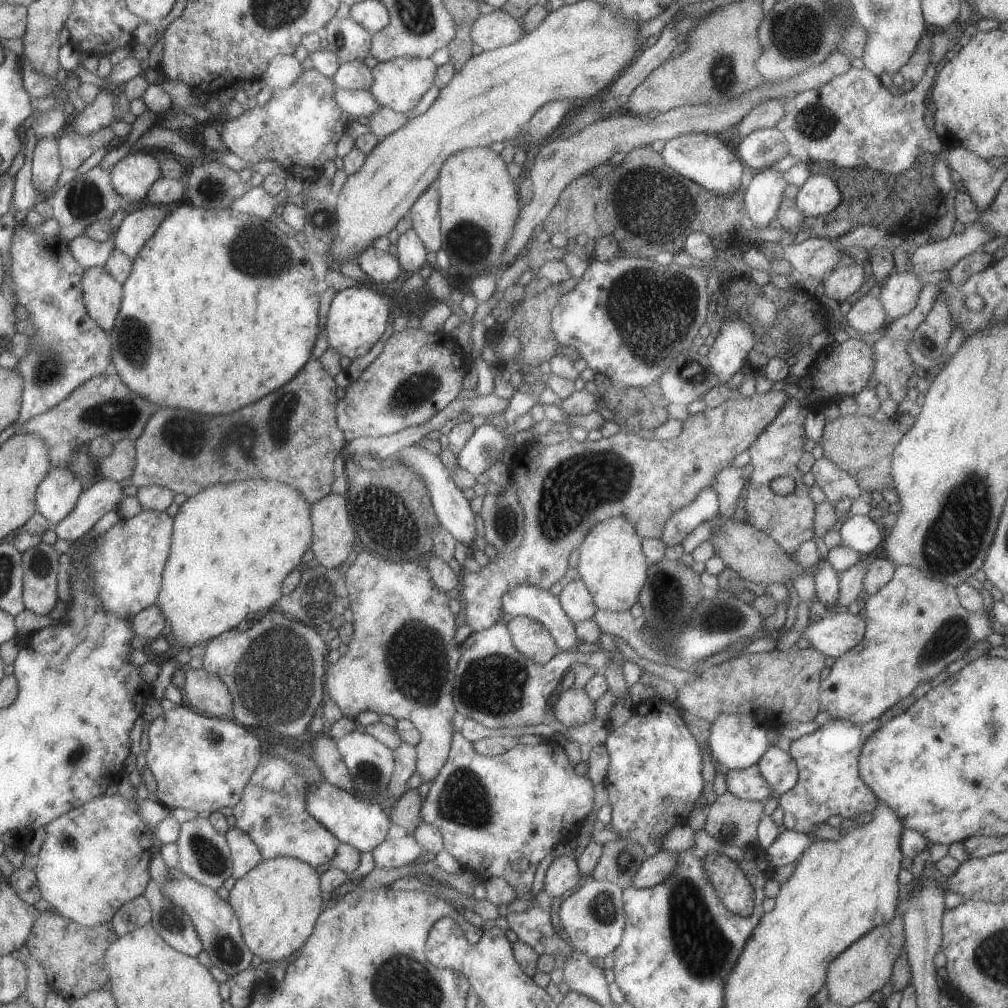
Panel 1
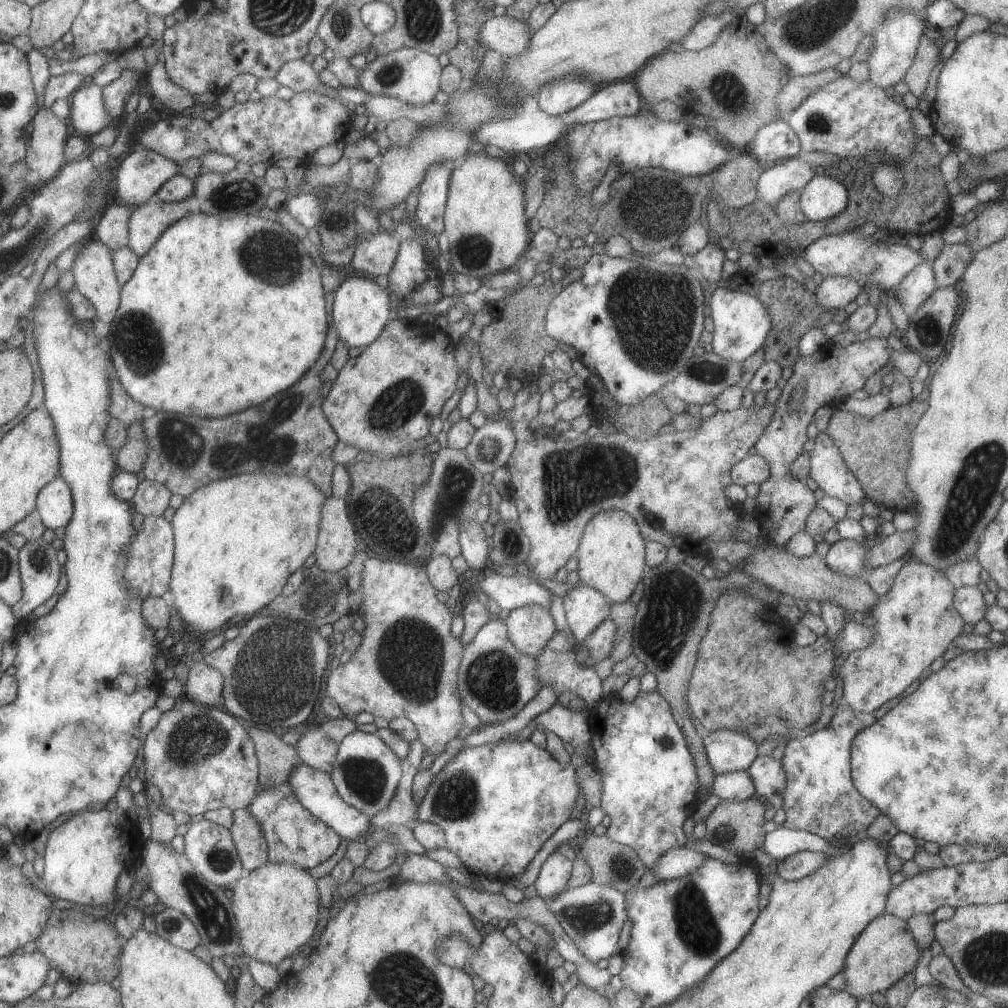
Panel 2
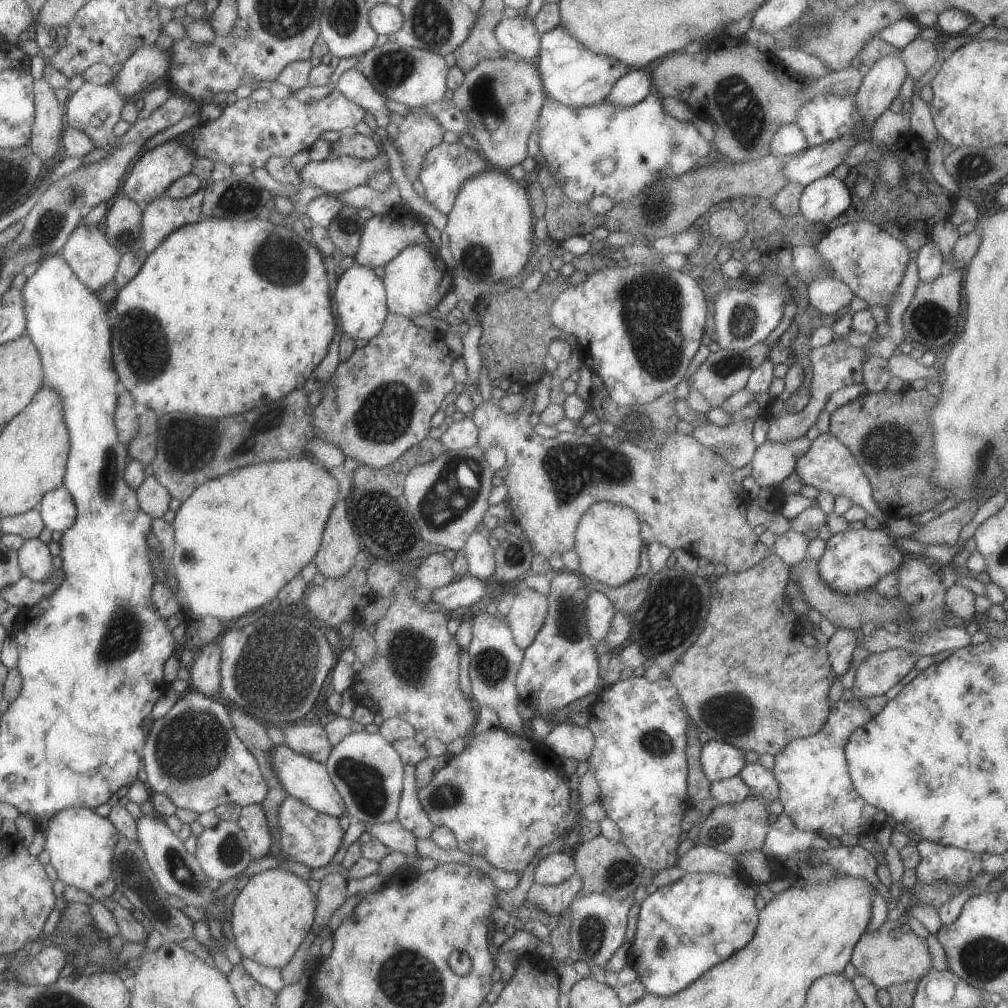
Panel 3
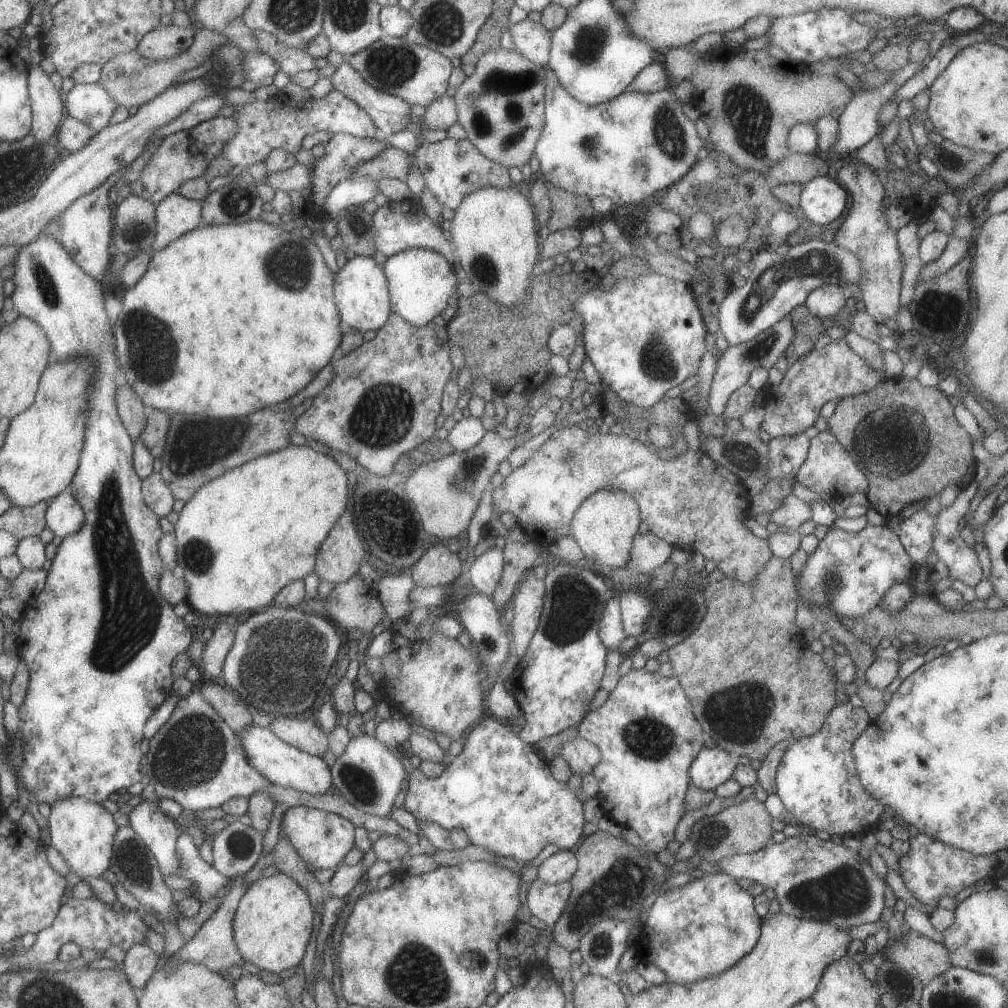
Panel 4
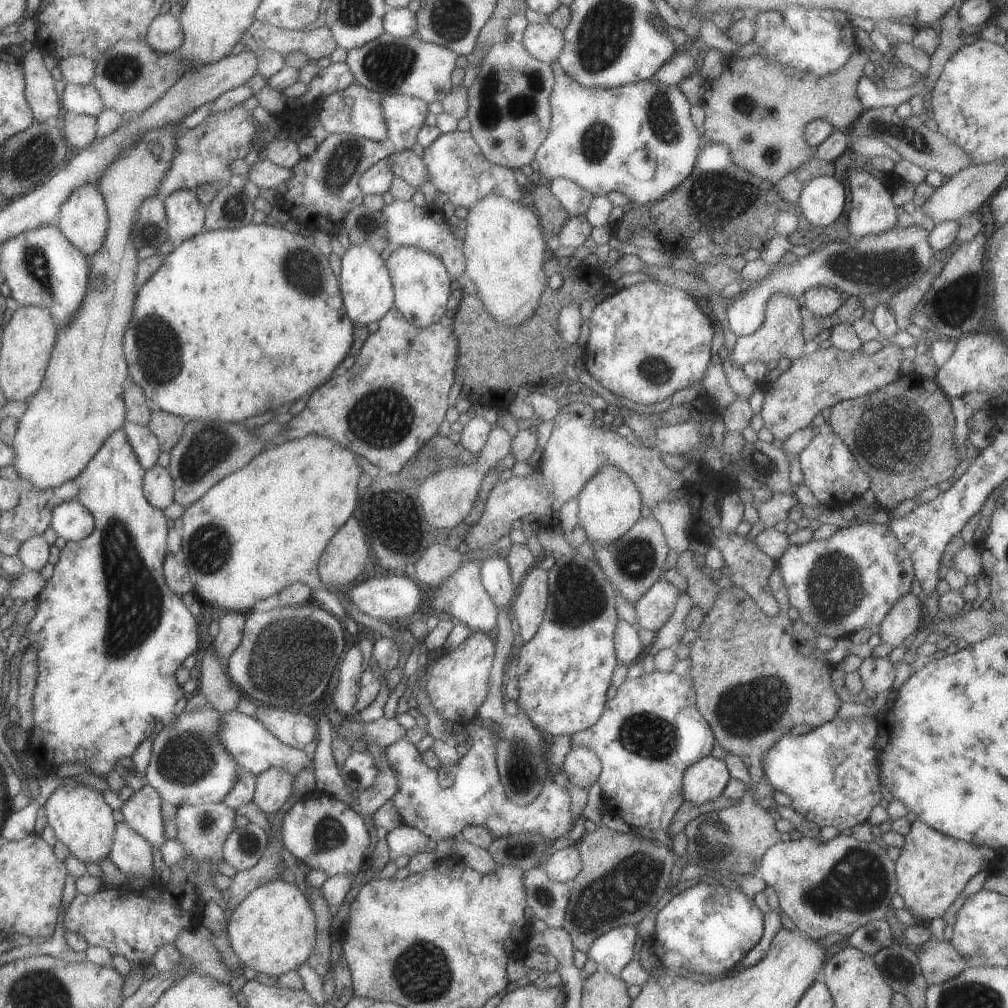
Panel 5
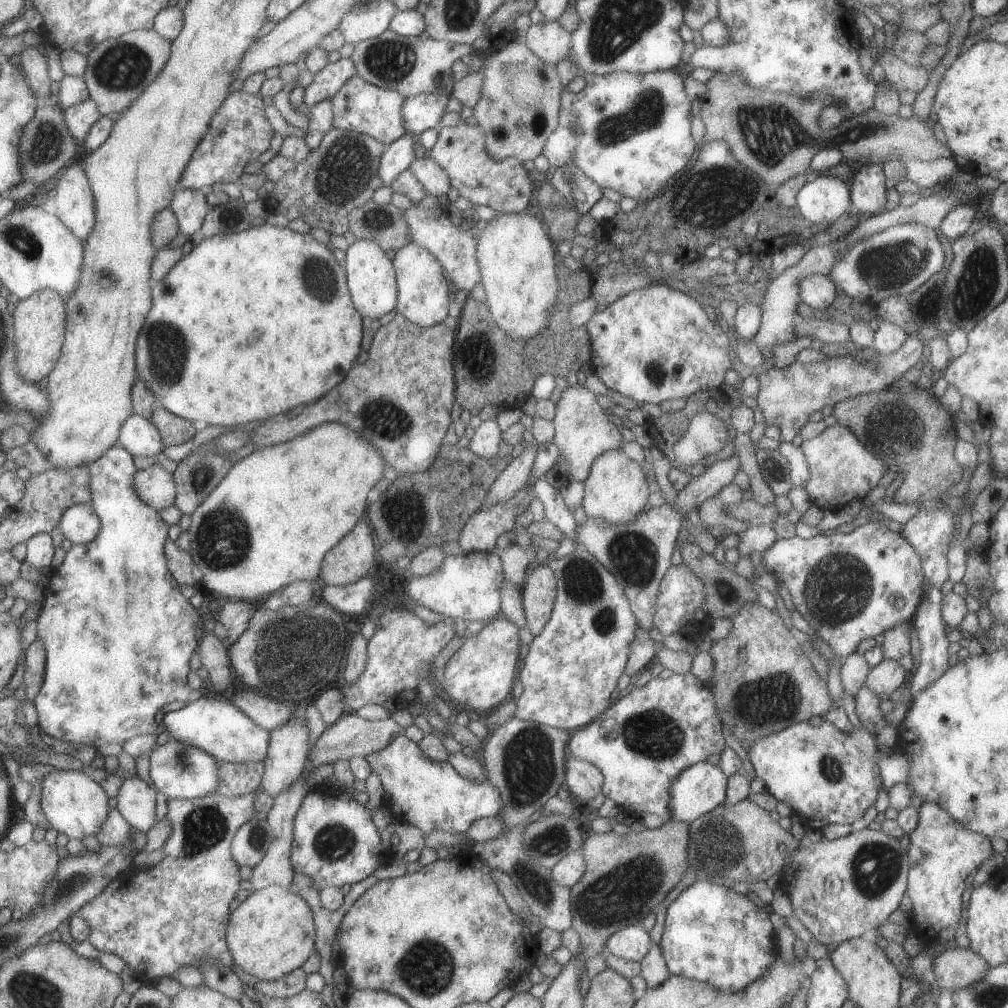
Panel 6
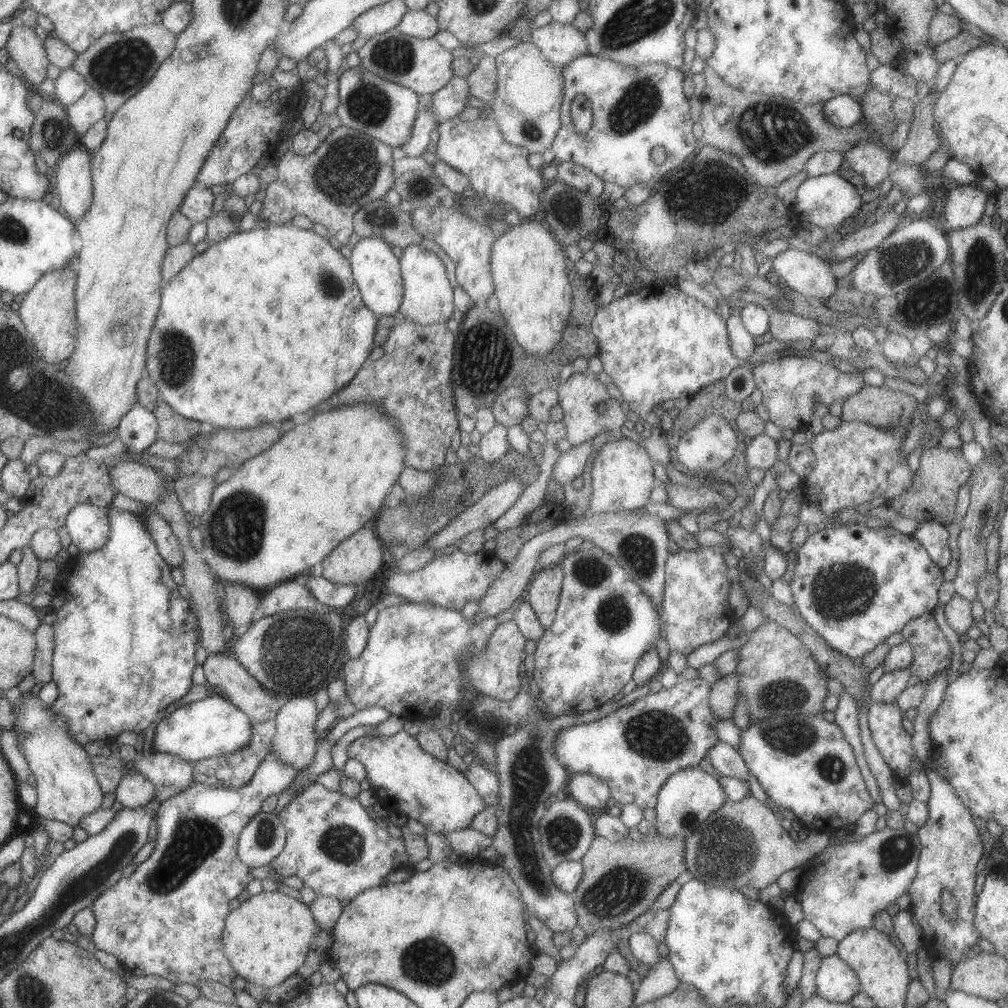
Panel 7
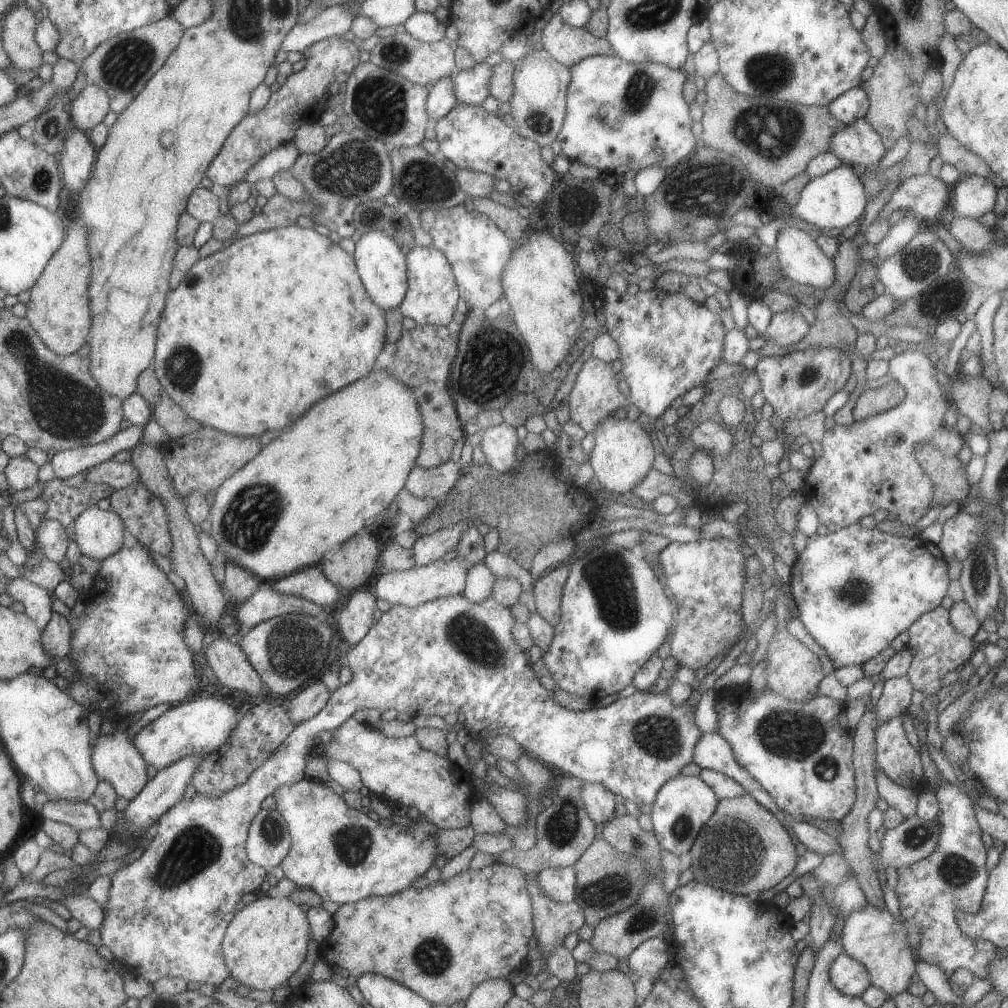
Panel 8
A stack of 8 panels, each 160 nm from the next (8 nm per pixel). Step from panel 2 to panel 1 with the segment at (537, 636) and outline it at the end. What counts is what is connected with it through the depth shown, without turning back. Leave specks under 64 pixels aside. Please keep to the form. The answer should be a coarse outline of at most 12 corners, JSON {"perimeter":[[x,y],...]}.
{"perimeter":[[525,616],[506,624],[513,647],[543,666],[559,652],[551,634]]}

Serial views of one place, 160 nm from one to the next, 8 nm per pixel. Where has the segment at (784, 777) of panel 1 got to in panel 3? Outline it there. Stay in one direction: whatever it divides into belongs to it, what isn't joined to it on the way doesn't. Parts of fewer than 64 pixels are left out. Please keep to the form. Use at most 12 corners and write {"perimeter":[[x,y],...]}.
{"perimeter":[[759,762],[745,764],[738,776],[752,796],[778,800],[773,772]]}

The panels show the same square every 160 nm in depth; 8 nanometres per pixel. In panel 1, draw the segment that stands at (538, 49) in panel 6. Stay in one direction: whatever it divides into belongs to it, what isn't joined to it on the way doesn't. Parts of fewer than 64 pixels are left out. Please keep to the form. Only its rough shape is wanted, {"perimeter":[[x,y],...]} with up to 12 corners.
{"perimeter":[[500,9],[475,18],[472,44],[483,51],[514,44],[519,20]]}

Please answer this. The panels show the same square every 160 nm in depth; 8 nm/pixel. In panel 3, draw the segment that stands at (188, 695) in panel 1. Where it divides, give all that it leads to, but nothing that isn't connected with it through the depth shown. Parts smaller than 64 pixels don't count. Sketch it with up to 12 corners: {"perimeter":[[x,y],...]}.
{"perimeter":[[220,644],[201,646],[188,665],[190,688],[219,699]]}

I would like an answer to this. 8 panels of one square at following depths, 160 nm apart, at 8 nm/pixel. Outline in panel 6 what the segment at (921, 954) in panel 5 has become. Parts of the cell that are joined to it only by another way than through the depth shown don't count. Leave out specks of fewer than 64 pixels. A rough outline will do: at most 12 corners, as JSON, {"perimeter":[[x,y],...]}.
{"perimeter":[[953,946],[932,961],[934,983],[959,990],[989,966],[969,948]]}

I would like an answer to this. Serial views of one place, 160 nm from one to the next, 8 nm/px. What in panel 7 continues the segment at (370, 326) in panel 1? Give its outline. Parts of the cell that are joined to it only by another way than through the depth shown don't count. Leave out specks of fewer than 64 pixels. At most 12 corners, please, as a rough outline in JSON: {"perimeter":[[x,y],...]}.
{"perimeter":[[359,239],[348,261],[362,302],[392,315],[404,291],[384,240]]}

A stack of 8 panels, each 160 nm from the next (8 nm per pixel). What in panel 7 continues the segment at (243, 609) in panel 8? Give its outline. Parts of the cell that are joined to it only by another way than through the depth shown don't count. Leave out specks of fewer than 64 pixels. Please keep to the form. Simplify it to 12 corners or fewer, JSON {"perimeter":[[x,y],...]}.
{"perimeter":[[285,580],[260,594],[266,617],[283,611],[315,612],[305,585]]}

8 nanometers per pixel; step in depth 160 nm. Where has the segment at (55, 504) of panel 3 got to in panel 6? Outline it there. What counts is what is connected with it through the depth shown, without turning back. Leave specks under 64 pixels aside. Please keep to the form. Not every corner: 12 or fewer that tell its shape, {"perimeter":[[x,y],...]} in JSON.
{"perimeter":[[89,504],[61,514],[58,528],[70,543],[88,544],[99,532]]}

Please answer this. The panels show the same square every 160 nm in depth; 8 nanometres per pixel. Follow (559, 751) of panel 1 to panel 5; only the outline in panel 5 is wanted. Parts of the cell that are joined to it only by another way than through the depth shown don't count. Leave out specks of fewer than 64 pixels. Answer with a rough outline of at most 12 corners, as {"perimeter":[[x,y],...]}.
{"perimeter":[[486,722],[467,753],[429,768],[405,737],[384,748],[403,824],[435,842],[494,838],[572,826],[550,778],[524,807],[501,786]]}

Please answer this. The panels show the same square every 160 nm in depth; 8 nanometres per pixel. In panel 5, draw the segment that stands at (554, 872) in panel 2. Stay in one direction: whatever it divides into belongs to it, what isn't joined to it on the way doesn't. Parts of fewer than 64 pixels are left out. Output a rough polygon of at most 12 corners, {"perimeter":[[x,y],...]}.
{"perimeter":[[576,844],[554,851],[541,867],[569,883],[582,867]]}

